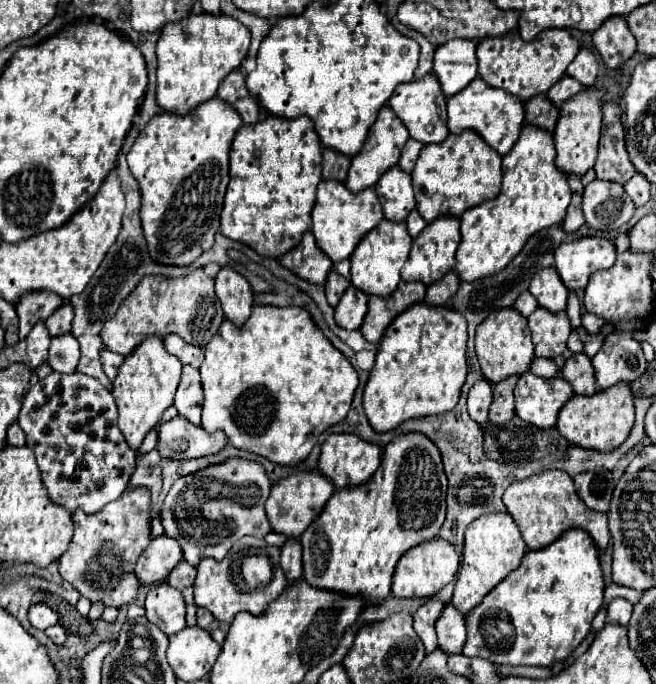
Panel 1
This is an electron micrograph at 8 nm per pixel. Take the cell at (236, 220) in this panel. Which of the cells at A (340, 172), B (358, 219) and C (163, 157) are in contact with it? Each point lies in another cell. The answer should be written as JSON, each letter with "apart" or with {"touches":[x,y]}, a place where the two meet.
{"A":{"touches":[321,163]},"B":{"touches":[313,205]},"C":{"touches":[229,178]}}

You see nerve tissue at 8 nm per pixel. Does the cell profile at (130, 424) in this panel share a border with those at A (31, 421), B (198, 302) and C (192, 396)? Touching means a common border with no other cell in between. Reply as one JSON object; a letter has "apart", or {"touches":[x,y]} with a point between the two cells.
{"A":{"touches":[117,423]},"B":{"touches":[143,341]},"C":{"touches":[177,385]}}

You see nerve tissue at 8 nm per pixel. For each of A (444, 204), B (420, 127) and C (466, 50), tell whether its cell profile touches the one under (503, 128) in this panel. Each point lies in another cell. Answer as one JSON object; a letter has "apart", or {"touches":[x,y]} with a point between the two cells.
{"A":{"touches":[481,138]},"B":{"touches":[447,116]},"C":{"touches":[462,88]}}

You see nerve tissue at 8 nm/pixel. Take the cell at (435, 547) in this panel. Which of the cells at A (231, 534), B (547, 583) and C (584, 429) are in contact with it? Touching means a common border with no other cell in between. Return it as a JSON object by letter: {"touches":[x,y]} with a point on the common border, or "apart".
{"A":"apart","B":"apart","C":"apart"}

